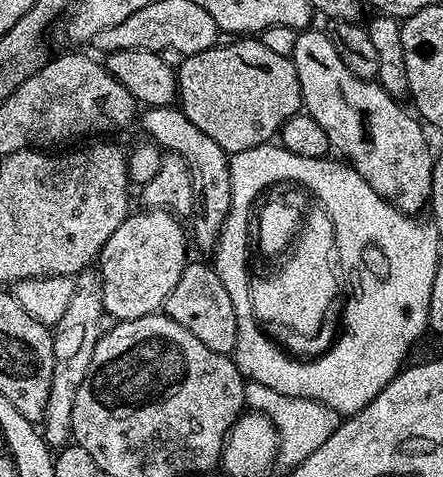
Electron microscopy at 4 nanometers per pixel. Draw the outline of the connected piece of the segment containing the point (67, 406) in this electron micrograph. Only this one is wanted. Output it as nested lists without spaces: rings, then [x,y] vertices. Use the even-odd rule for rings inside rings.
[[[81,272],[75,275],[76,287],[74,297],[70,300],[70,308],[66,308],[62,320],[54,327],[52,343],[54,344],[54,376],[50,382],[50,400],[46,402],[46,412],[42,423],[44,441],[52,448],[63,448],[69,445],[72,438],[72,417],[74,416],[74,396],[78,396],[78,388],[82,388],[82,380],[86,380],[86,372],[90,370],[90,360],[94,360],[94,348],[102,333],[100,321],[105,321],[104,301],[102,300],[102,284],[99,273]]]

